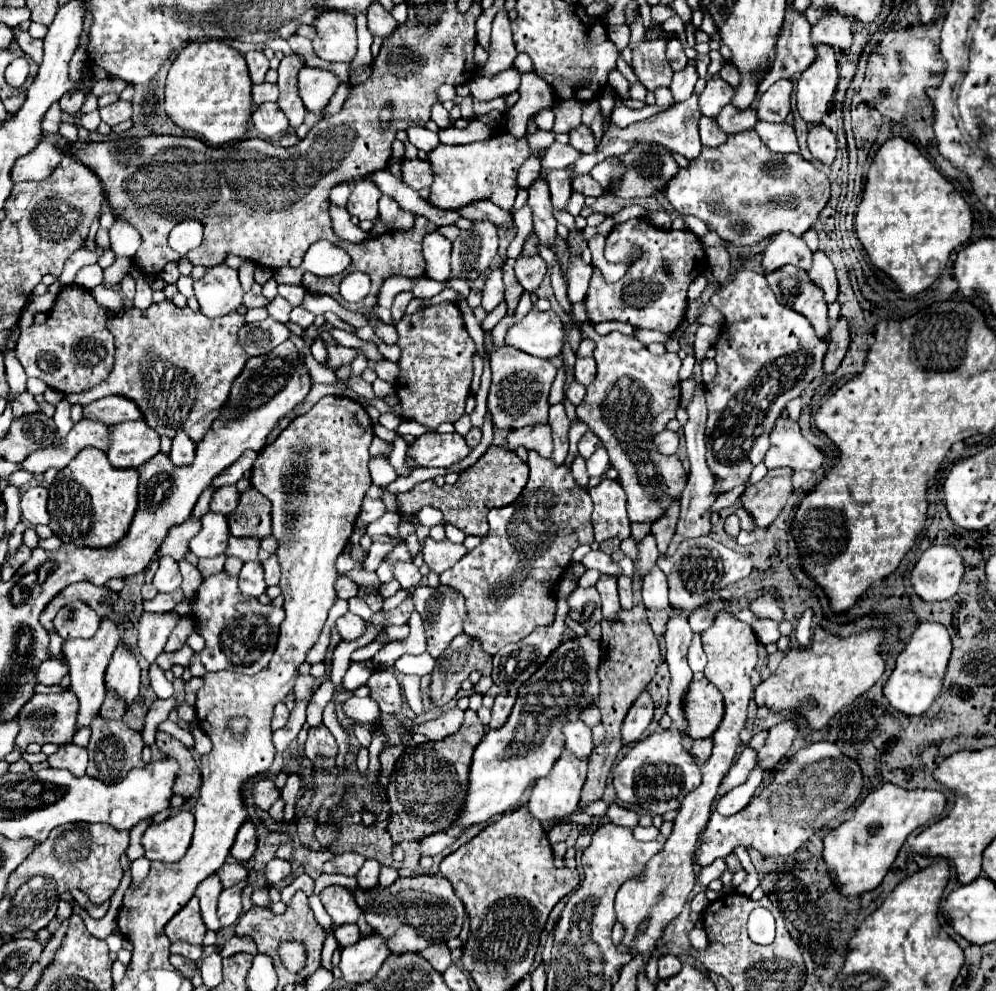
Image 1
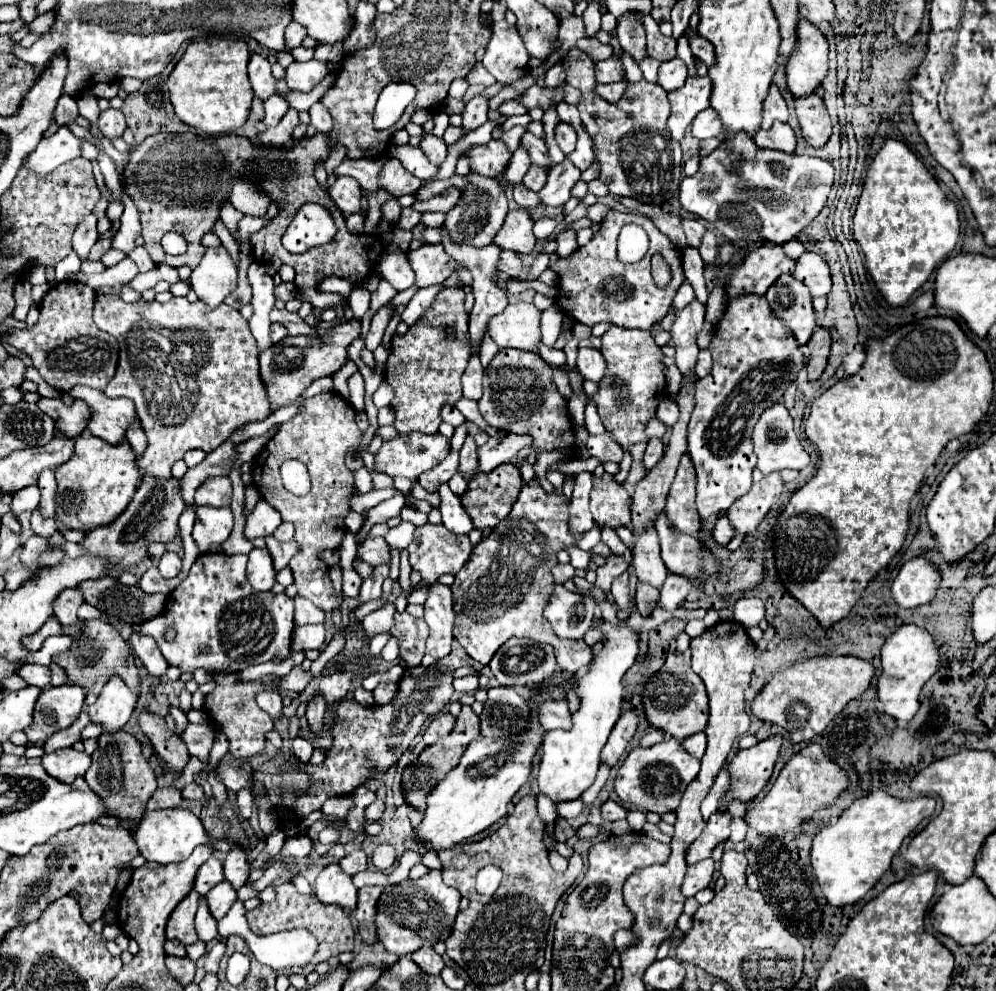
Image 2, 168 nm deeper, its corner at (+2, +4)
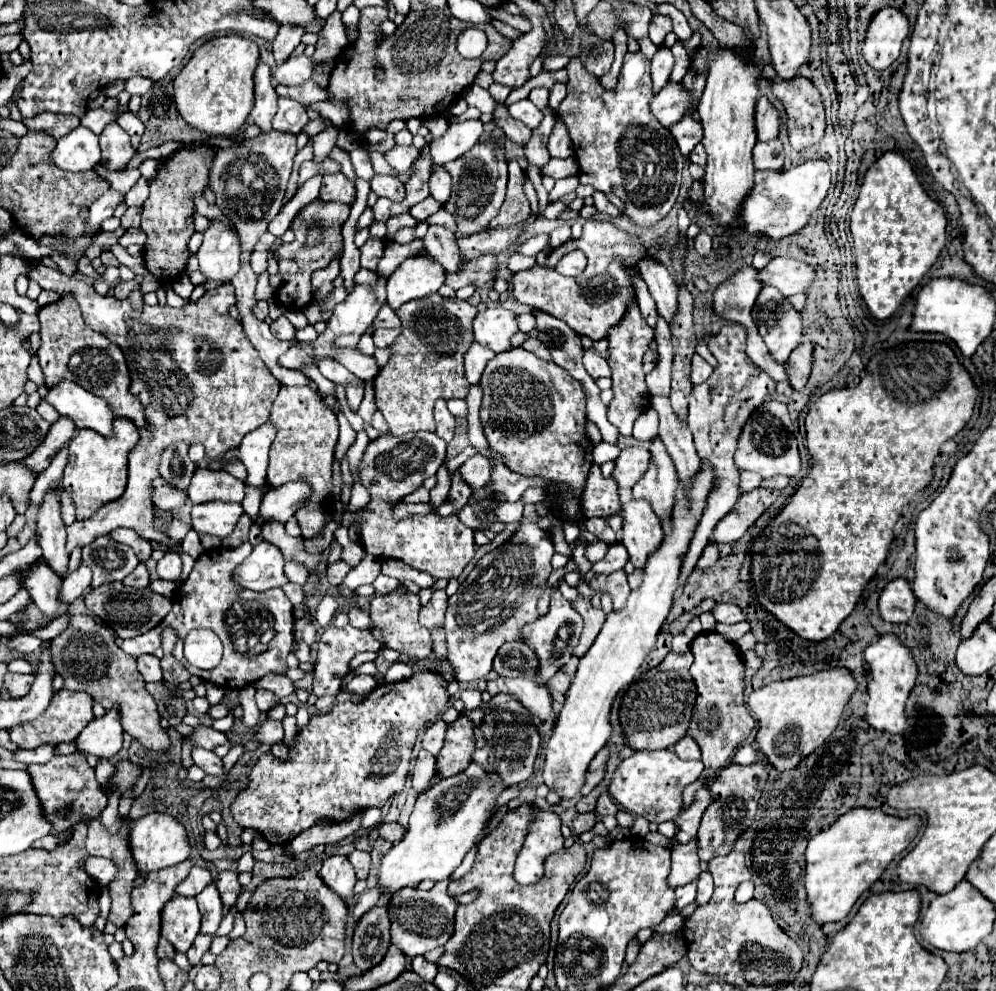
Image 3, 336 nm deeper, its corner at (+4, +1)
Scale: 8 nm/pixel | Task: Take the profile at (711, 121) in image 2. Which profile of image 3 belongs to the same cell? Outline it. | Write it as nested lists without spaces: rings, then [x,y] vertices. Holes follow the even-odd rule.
[[[686,114],[682,122],[670,126],[670,134],[674,136],[682,156],[686,158],[692,152],[692,148],[702,140],[702,126],[698,126],[698,120],[692,114]]]

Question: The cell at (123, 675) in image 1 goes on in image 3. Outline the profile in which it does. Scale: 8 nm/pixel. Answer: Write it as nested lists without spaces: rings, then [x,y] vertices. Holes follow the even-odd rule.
[[[108,710],[106,716],[96,718],[76,738],[76,752],[96,758],[112,758],[122,748],[122,724],[118,722],[118,710]]]

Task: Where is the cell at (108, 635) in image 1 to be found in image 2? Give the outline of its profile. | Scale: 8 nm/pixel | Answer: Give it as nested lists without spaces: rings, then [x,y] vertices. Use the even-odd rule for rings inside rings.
[[[86,711],[80,713],[80,717],[76,719],[76,723],[72,723],[72,727],[58,731],[56,735],[52,735],[50,739],[46,739],[44,743],[44,751],[54,751],[54,749],[64,749],[64,747],[72,747],[78,739],[82,729],[90,723],[90,715]]]

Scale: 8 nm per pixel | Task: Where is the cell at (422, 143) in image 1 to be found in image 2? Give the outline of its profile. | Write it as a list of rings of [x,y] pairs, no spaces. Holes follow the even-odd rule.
[[[422,133],[420,149],[432,163],[442,163],[446,157],[446,143],[442,137],[436,137],[432,133]]]

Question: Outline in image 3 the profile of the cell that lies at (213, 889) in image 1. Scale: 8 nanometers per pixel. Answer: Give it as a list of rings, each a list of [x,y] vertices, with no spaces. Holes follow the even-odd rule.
[[[198,934],[198,938],[194,940],[192,948],[186,952],[186,956],[188,956],[188,960],[190,960],[192,966],[200,964],[200,958],[208,952],[210,942],[212,942],[212,936],[208,936],[208,934]]]

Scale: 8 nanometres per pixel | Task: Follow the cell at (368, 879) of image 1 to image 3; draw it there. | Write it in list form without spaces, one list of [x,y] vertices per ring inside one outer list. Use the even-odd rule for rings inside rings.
[[[376,906],[362,920],[354,930],[352,942],[352,956],[354,964],[368,972],[370,968],[378,966],[390,948],[390,920],[388,910],[384,906]]]

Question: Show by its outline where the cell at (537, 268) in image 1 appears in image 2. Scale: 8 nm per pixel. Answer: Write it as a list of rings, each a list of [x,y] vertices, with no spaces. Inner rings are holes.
[[[502,251],[498,271],[504,271],[504,273],[508,273],[512,279],[516,279],[516,277],[522,273],[520,253],[516,253],[516,251]]]

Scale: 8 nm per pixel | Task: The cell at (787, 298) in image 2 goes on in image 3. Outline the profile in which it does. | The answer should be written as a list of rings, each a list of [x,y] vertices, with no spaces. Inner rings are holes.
[[[762,288],[754,308],[752,320],[776,362],[786,362],[790,352],[800,344],[802,320],[782,294],[774,288]]]

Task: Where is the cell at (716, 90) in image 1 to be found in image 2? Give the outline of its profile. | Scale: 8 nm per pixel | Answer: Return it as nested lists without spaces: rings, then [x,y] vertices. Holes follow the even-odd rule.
[[[688,77],[684,87],[668,93],[670,101],[670,117],[668,117],[668,131],[672,139],[682,141],[688,125],[692,119],[710,105],[712,97],[712,79],[706,77]]]

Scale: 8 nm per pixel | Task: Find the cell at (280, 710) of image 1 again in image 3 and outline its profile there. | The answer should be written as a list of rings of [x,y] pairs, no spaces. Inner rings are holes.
[[[256,690],[256,704],[262,712],[268,712],[270,708],[274,708],[278,702],[276,702],[276,696],[268,690]]]

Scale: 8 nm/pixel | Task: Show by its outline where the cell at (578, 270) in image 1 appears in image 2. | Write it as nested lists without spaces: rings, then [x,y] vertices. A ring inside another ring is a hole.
[[[570,229],[568,233],[558,233],[556,235],[556,241],[558,241],[558,257],[560,259],[568,259],[570,255],[574,255],[578,251],[578,239],[576,239],[576,231]]]

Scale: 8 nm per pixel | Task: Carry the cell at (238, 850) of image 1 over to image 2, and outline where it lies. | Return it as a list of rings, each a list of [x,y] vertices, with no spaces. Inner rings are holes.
[[[236,843],[228,855],[226,855],[226,861],[224,861],[224,875],[226,875],[226,881],[232,883],[232,887],[240,889],[242,885],[246,885],[248,881],[248,847]]]

